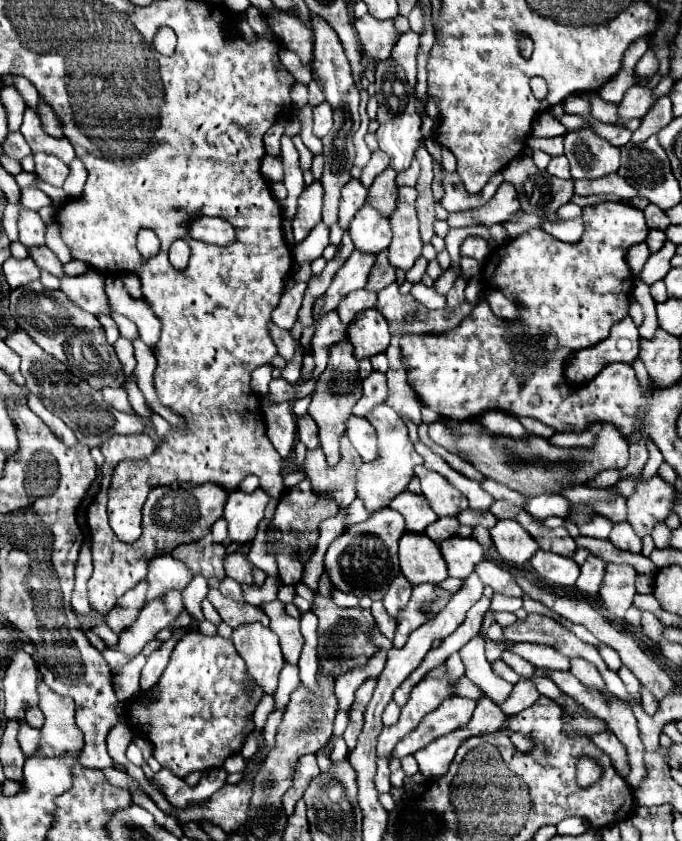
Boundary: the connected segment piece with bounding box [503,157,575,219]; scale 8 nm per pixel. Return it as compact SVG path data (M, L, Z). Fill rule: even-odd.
M517 157L503 171L505 181L517 187L517 197L525 213L533 213L545 219L547 213L555 213L561 205L569 203L575 195L573 179L563 181L547 171L535 167L531 157Z

